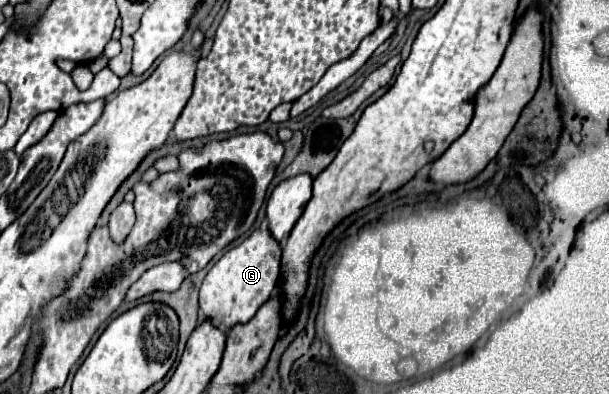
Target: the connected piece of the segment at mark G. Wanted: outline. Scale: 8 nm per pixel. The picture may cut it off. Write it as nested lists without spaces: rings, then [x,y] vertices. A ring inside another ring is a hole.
[[[264,222],[242,244],[230,248],[206,274],[200,286],[200,318],[210,318],[214,326],[230,330],[238,322],[248,322],[272,296],[282,264],[282,246]]]

